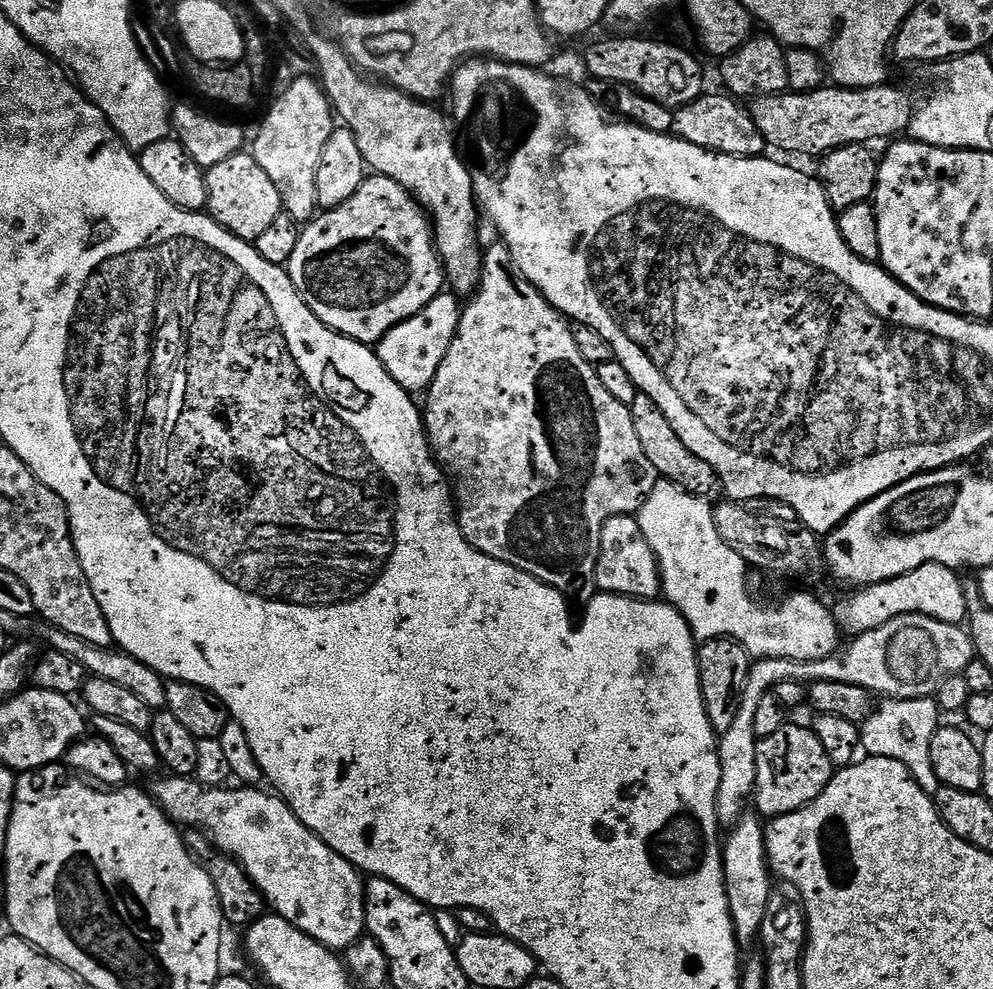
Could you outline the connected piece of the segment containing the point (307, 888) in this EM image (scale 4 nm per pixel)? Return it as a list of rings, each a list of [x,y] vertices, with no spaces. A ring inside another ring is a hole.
[[[169,775],[167,779],[158,781],[150,788],[151,795],[161,810],[177,826],[185,829],[204,828],[205,834],[216,843],[215,851],[235,860],[243,868],[275,915],[286,918],[286,922],[290,922],[322,946],[333,950],[347,950],[354,941],[365,935],[365,881],[361,873],[352,867],[350,861],[317,838],[279,795],[271,791],[259,792],[261,789],[256,786],[212,788],[207,792],[202,785],[195,784],[197,781],[192,778]]]

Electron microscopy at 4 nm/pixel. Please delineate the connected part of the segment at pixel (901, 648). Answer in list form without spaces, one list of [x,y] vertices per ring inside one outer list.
[[[906,614],[878,626],[874,630],[864,632],[851,641],[848,649],[837,650],[832,656],[821,660],[762,660],[757,659],[752,665],[746,690],[742,694],[742,707],[738,710],[738,718],[734,718],[734,726],[726,730],[719,737],[720,749],[720,785],[718,786],[718,802],[716,813],[721,825],[734,826],[740,817],[745,815],[747,806],[753,799],[756,791],[756,745],[758,743],[754,734],[754,713],[758,711],[758,702],[769,695],[780,683],[799,681],[811,686],[818,682],[844,682],[854,686],[862,686],[867,692],[880,698],[889,700],[923,700],[932,698],[939,693],[951,676],[964,673],[966,666],[974,658],[974,645],[971,635],[961,625],[938,622],[922,614]]]

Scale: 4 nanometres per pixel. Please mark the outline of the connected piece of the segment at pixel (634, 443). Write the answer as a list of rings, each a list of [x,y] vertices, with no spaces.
[[[503,242],[487,245],[486,251],[482,256],[482,271],[480,274],[480,282],[478,291],[475,293],[472,305],[465,307],[460,313],[460,325],[456,331],[454,342],[450,346],[450,350],[446,354],[446,358],[442,358],[442,366],[438,366],[435,378],[432,379],[432,385],[426,389],[426,397],[428,401],[422,404],[422,419],[424,421],[424,434],[428,437],[428,447],[431,448],[433,456],[436,457],[436,463],[440,465],[441,472],[444,473],[454,497],[454,503],[460,521],[460,529],[462,534],[470,542],[470,546],[477,548],[482,554],[486,554],[490,558],[494,558],[498,562],[506,562],[510,566],[514,566],[518,570],[522,570],[526,574],[530,574],[535,580],[540,580],[543,584],[549,584],[554,590],[558,590],[565,598],[573,598],[572,596],[580,596],[584,592],[583,584],[593,579],[596,575],[596,563],[600,557],[600,543],[602,542],[602,528],[606,526],[606,522],[610,522],[610,518],[615,516],[630,516],[639,513],[642,505],[646,502],[646,498],[650,498],[650,490],[654,490],[657,482],[656,471],[654,466],[650,466],[650,458],[646,458],[642,446],[638,443],[638,434],[634,430],[634,418],[632,417],[632,409],[629,405],[618,402],[618,398],[607,392],[602,387],[602,382],[598,382],[598,374],[594,365],[586,362],[586,358],[582,358],[582,354],[578,351],[578,345],[574,342],[574,334],[572,333],[569,321],[562,315],[557,308],[544,297],[535,286],[522,274],[522,270],[518,270],[518,262],[514,262],[514,254],[510,254],[508,245]]]

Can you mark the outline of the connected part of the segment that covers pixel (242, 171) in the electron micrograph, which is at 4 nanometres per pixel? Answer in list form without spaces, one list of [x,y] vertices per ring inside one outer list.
[[[247,151],[234,154],[226,158],[226,162],[218,162],[218,166],[207,169],[206,190],[208,191],[207,215],[217,220],[226,231],[249,242],[262,238],[262,233],[272,225],[274,218],[282,215],[278,186],[270,182],[266,170],[262,170],[255,156]]]

